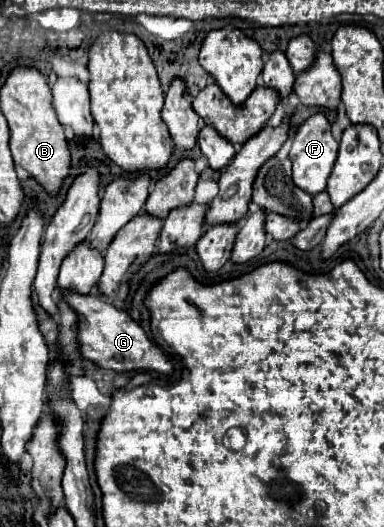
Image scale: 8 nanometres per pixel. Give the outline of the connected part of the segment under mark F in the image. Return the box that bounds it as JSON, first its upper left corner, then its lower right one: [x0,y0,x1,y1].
[290,112,338,194]

